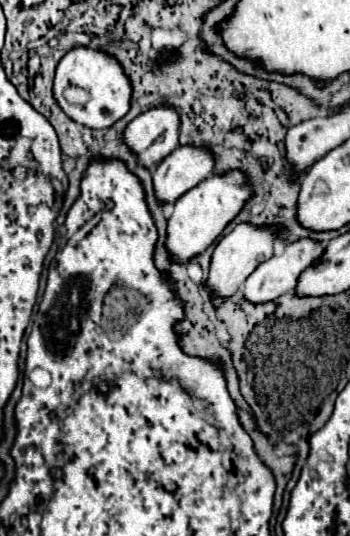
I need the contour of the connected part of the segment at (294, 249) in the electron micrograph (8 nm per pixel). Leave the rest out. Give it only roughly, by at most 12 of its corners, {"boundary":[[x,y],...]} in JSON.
{"boundary":[[312,238],[286,244],[246,278],[244,298],[274,300],[324,256]]}

